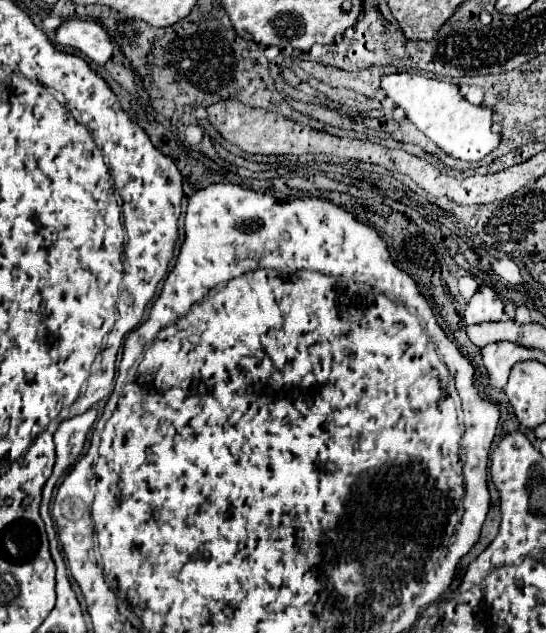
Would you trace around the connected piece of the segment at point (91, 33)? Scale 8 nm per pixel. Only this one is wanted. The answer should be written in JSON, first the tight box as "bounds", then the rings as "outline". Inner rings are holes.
{"bounds":[55,20,113,66],"outline":[[[65,20],[57,28],[55,40],[61,46],[71,46],[83,52],[97,66],[103,66],[113,54],[109,34],[93,20]]]}

